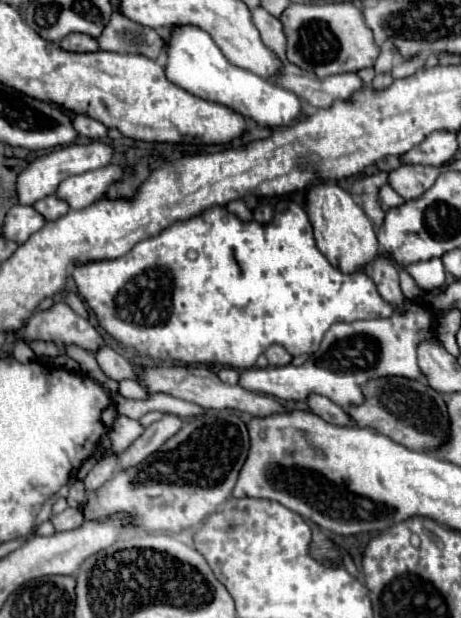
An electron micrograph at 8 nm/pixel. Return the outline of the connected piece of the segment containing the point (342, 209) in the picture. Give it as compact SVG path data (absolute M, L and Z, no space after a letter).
M336 182L312 184L306 192L306 212L314 228L316 246L332 266L338 264L342 272L356 272L376 258L378 240L374 234L372 220L364 214L356 200Z

